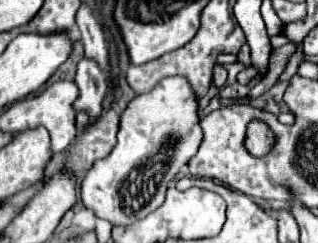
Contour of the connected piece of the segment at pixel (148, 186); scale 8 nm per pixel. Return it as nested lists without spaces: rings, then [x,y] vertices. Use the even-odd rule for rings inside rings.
[[[170,76],[164,78],[152,92],[136,96],[128,108],[122,112],[120,118],[120,130],[118,130],[118,144],[110,152],[110,156],[96,160],[94,166],[86,172],[82,184],[80,184],[80,198],[88,210],[92,210],[98,218],[110,220],[112,226],[128,226],[150,212],[154,208],[160,208],[164,202],[164,194],[168,190],[168,184],[176,178],[180,168],[188,164],[188,160],[196,154],[200,142],[202,142],[202,130],[198,120],[198,102],[192,94],[190,84],[182,76]]]

